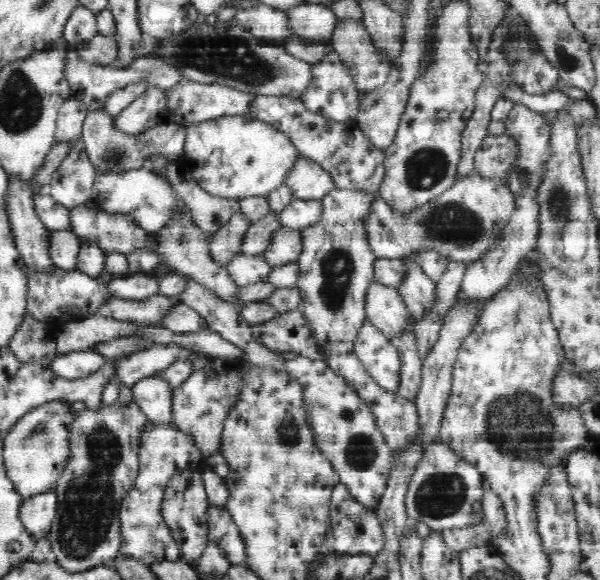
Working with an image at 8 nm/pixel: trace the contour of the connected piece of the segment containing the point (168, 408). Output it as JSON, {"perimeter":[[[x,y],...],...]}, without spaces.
{"perimeter":[[[161,374],[137,381],[131,388],[132,401],[152,424],[174,426],[174,387]]]}

